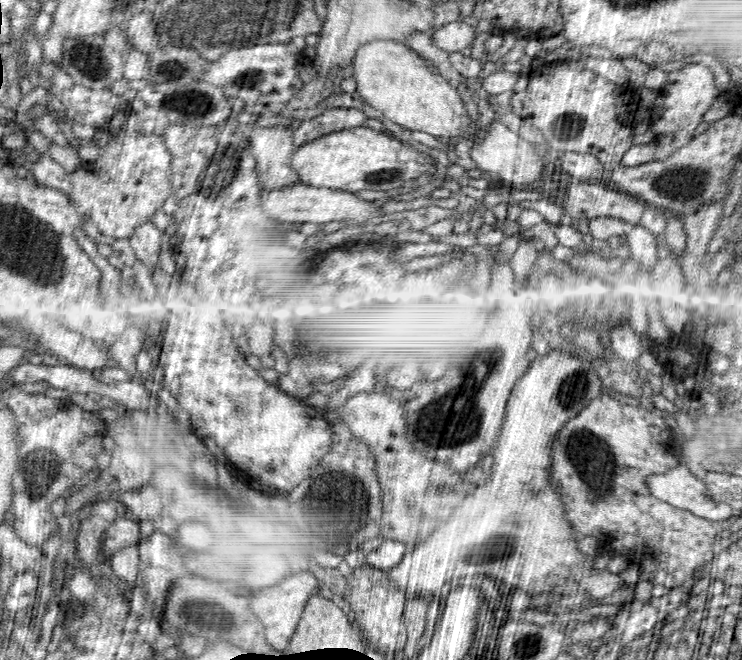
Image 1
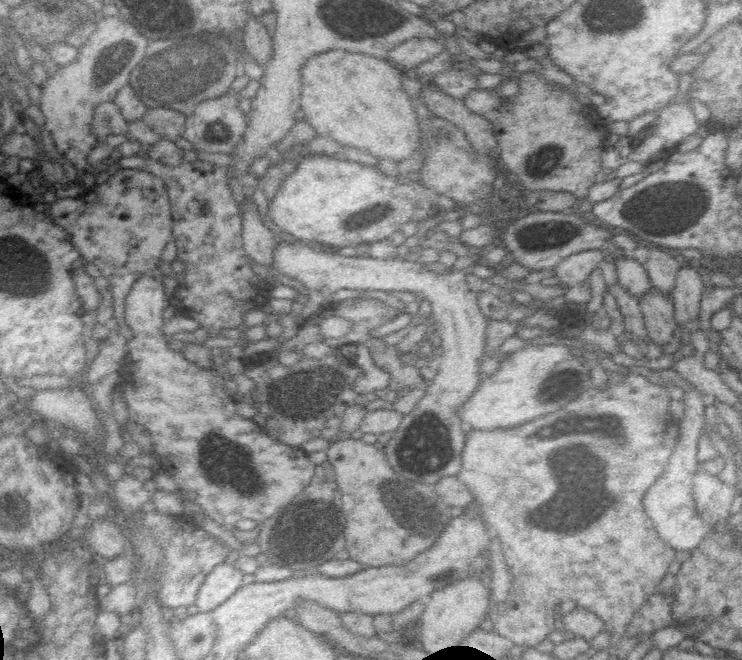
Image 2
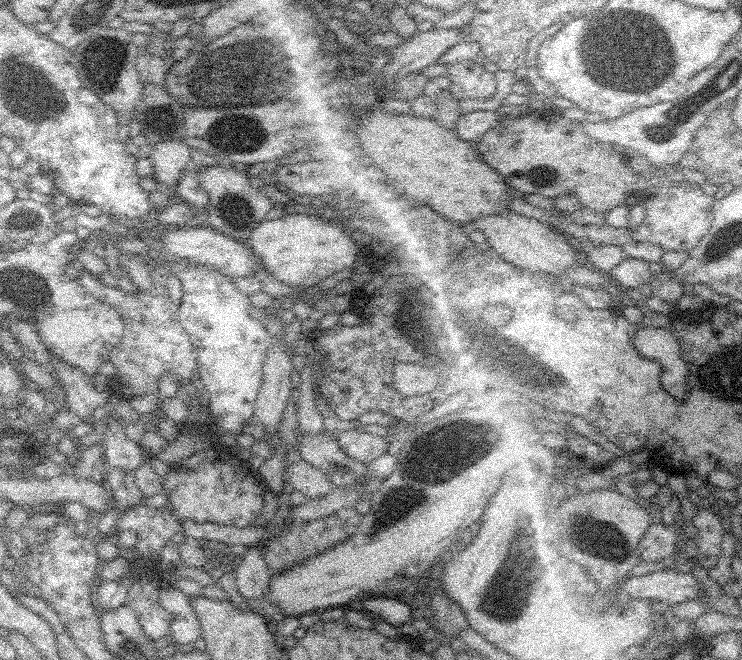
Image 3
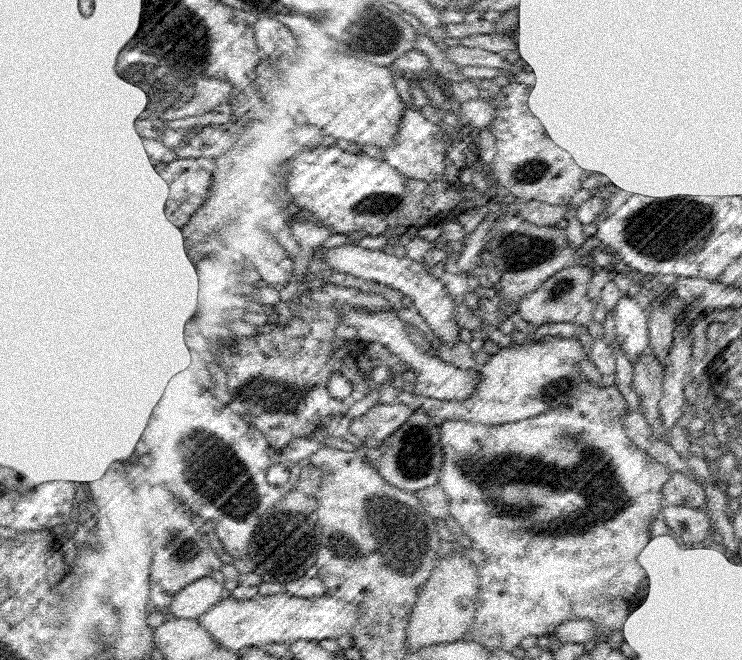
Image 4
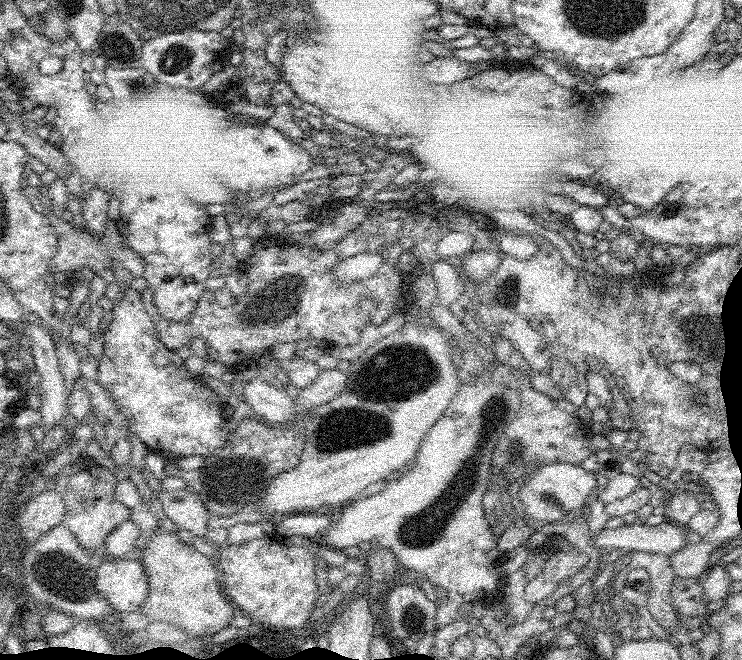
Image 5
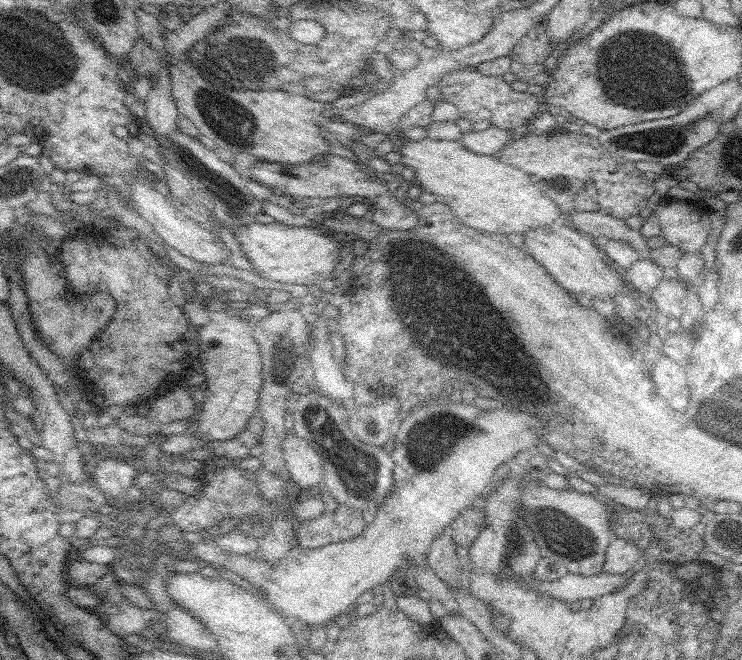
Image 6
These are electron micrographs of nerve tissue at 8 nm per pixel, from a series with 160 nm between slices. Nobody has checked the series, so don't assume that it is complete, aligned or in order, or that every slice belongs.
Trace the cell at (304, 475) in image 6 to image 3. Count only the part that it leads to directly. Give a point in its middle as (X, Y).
(314, 484)

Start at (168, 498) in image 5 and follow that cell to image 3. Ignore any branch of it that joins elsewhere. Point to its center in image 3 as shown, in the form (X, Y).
(253, 576)

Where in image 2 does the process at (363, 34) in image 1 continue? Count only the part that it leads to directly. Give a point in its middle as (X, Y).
(315, 15)

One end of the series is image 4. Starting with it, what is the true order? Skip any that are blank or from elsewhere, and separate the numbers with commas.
4, 2, 1, 5, 3, 6

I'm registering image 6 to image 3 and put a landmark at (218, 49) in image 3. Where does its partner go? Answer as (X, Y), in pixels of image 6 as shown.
(205, 33)

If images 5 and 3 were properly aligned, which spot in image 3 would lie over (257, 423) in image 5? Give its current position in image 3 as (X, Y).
(314, 502)

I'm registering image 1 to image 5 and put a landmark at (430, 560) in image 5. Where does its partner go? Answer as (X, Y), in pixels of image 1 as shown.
(537, 579)

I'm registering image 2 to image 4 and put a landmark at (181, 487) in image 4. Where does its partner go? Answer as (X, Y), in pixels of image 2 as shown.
(196, 489)

